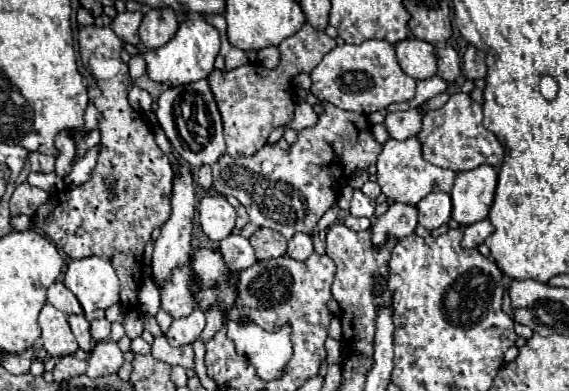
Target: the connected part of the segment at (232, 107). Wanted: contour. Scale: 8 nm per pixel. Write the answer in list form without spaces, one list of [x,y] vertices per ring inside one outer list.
[[[305,24],[297,34],[289,36],[278,46],[279,64],[275,68],[265,68],[259,62],[243,64],[235,70],[221,72],[213,70],[209,76],[211,90],[215,94],[219,112],[223,116],[225,142],[229,156],[253,156],[261,150],[273,128],[289,124],[293,120],[295,110],[295,86],[293,78],[297,74],[310,73],[321,58],[335,48],[335,40],[325,32],[317,32],[309,24]]]

